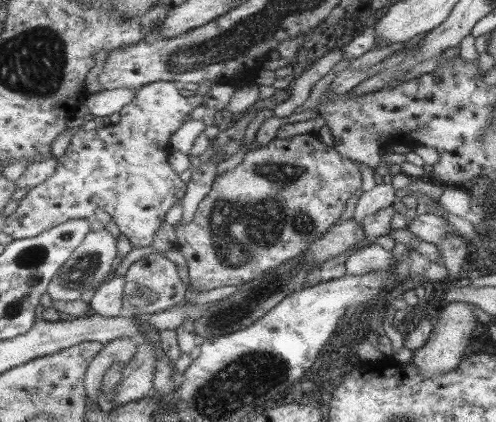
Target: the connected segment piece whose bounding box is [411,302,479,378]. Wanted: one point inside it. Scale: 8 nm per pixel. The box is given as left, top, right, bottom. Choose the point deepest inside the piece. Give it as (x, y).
(446, 348)

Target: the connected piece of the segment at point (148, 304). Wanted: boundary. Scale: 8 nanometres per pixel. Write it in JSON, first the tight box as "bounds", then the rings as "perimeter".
{"bounds":[120,253,187,318],"perimeter":[[[160,253],[148,254],[140,258],[138,262],[134,262],[123,278],[125,286],[123,307],[120,311],[123,317],[130,318],[138,314],[151,315],[185,302],[187,288],[182,283],[176,264]]]}

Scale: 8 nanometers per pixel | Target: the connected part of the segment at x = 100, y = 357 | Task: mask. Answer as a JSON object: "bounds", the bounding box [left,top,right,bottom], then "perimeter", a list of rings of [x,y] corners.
{"bounds":[86,336,137,404],"perimeter":[[[122,336],[123,338],[114,340],[104,345],[100,353],[94,357],[94,361],[90,364],[90,370],[86,373],[86,392],[90,396],[90,401],[97,404],[97,395],[103,381],[105,372],[108,372],[110,366],[116,363],[126,365],[133,360],[137,352],[137,344],[130,336]]]}

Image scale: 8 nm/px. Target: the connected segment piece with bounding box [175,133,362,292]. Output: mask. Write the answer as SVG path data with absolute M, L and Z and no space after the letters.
M304 133L294 135L290 138L283 136L276 138L266 147L249 150L243 159L235 168L224 172L221 176L215 178L214 184L210 192L202 199L197 208L196 215L190 223L182 225L180 222L175 226L176 237L179 243L179 251L182 253L188 263L190 272L190 285L197 287L200 292L210 291L219 287L244 285L263 273L270 273L284 262L298 257L301 253L305 253L306 248L316 240L322 239L328 230L333 229L336 220L342 216L346 202L350 200L350 196L362 186L362 176L360 170L356 168L354 161L346 160L345 156L340 156L340 152L336 152L330 146L324 146L317 134Z

